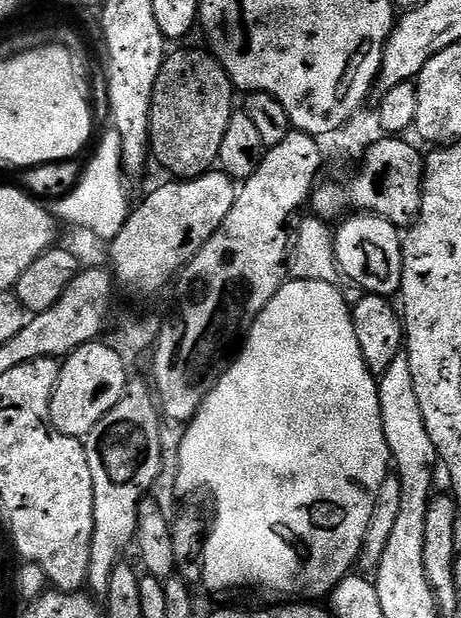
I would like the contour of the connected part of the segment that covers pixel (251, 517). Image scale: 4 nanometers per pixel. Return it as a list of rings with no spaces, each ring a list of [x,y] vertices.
[[[287,280],[277,292],[277,296],[273,296],[273,300],[269,300],[269,304],[261,312],[261,316],[257,316],[257,320],[253,324],[253,328],[247,333],[247,340],[243,343],[241,349],[236,353],[235,362],[221,376],[221,380],[213,388],[213,392],[209,392],[209,396],[201,404],[201,408],[196,412],[194,418],[186,423],[183,439],[180,448],[180,471],[177,474],[176,492],[179,496],[185,494],[195,494],[199,490],[199,486],[212,486],[215,489],[215,526],[210,527],[207,535],[207,543],[203,549],[203,563],[205,564],[205,572],[203,573],[202,585],[208,586],[215,594],[227,594],[230,590],[268,590],[271,594],[284,594],[287,600],[319,600],[322,596],[330,595],[331,589],[352,573],[353,567],[358,563],[359,553],[361,552],[361,544],[365,540],[365,532],[369,528],[369,516],[373,516],[373,508],[377,504],[377,492],[381,492],[381,484],[385,484],[385,480],[389,477],[389,471],[392,469],[393,463],[391,453],[389,452],[389,444],[385,444],[385,428],[381,424],[381,404],[379,403],[379,383],[376,375],[371,374],[367,370],[365,364],[365,356],[361,356],[361,344],[357,344],[357,332],[353,332],[353,320],[351,319],[351,307],[347,305],[346,300],[341,296],[341,292],[333,284],[325,284],[317,280]]]

